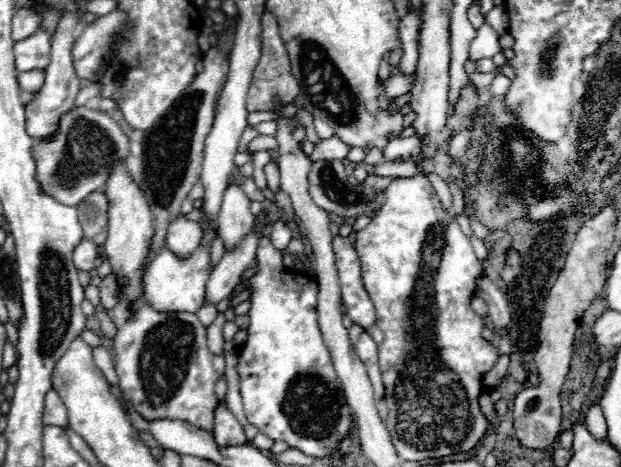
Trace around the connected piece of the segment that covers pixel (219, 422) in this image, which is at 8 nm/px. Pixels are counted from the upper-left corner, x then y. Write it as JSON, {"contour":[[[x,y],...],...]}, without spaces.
{"contour":[[[218,404],[214,412],[214,438],[220,446],[236,446],[248,442],[242,424],[236,420],[226,404]]]}

